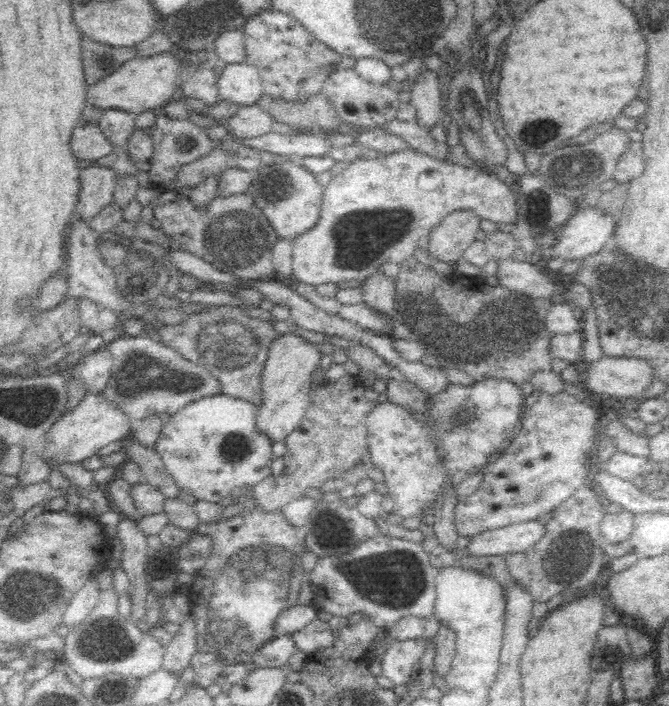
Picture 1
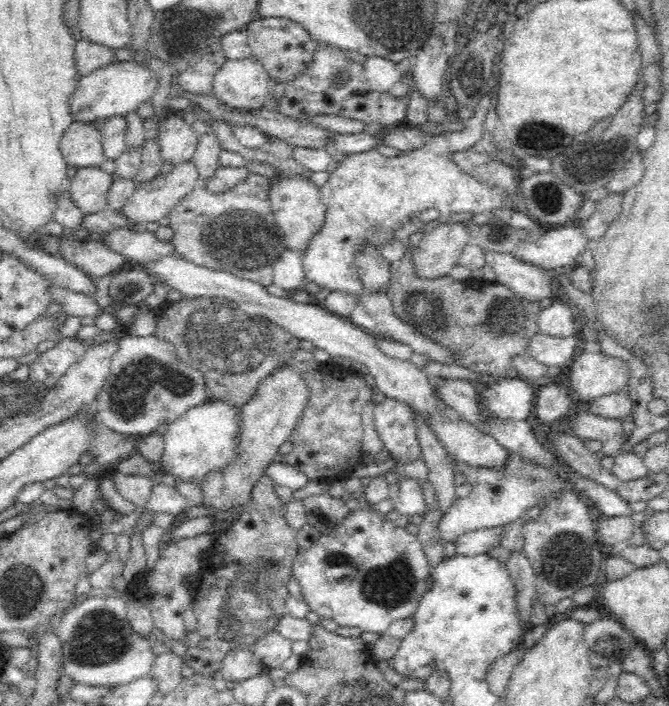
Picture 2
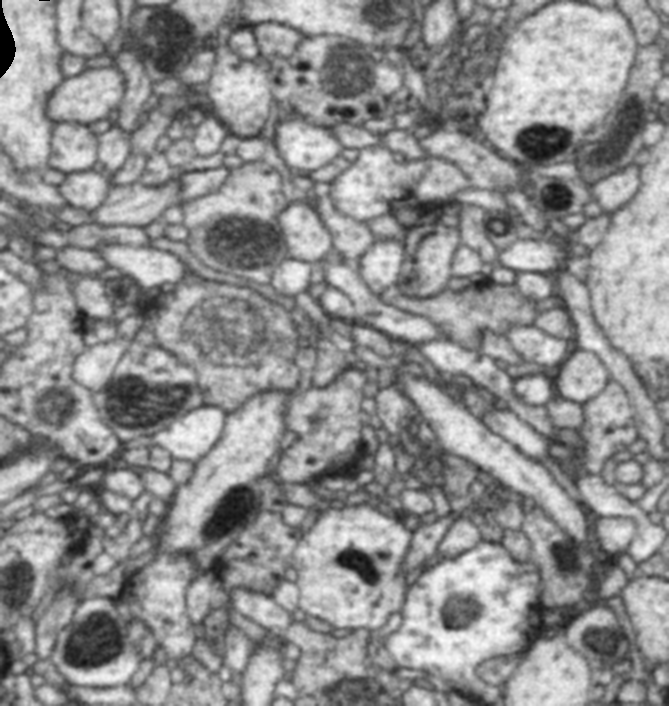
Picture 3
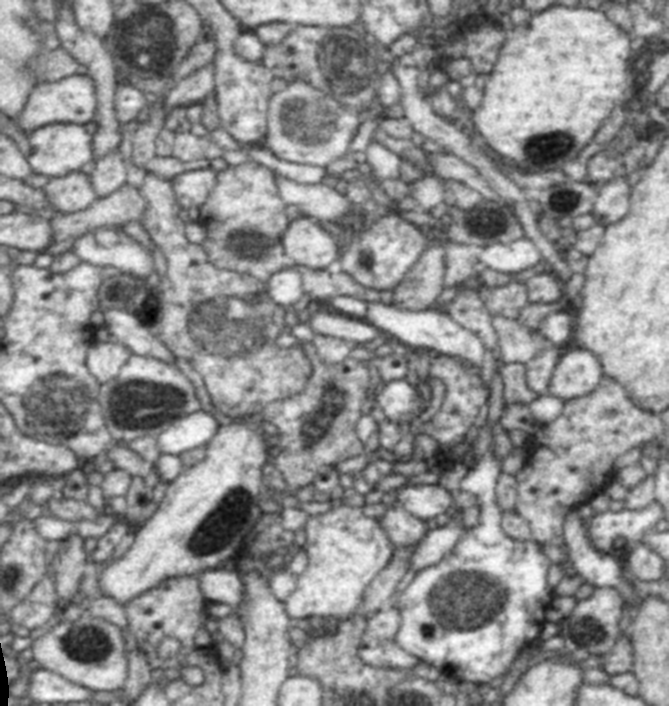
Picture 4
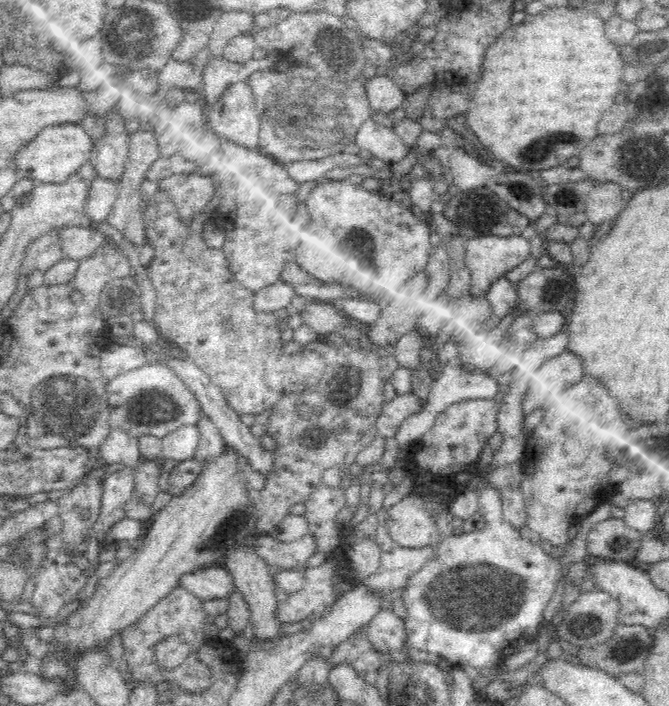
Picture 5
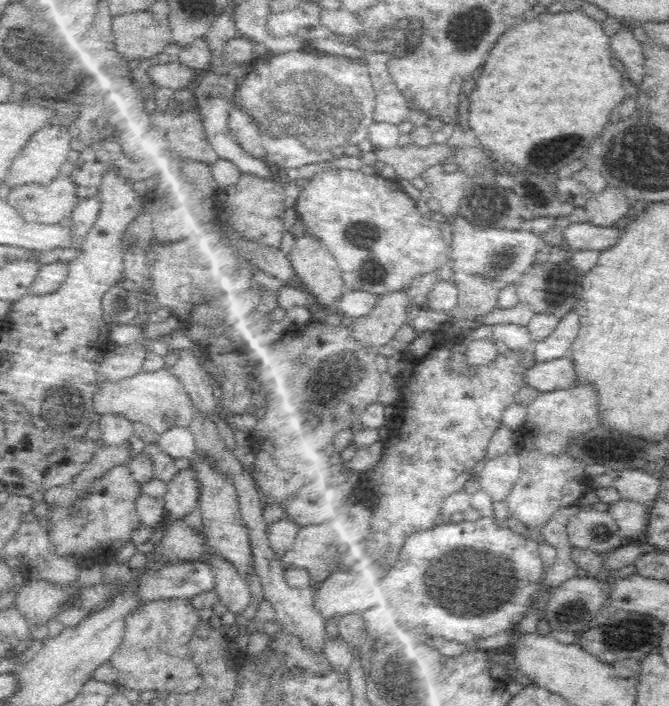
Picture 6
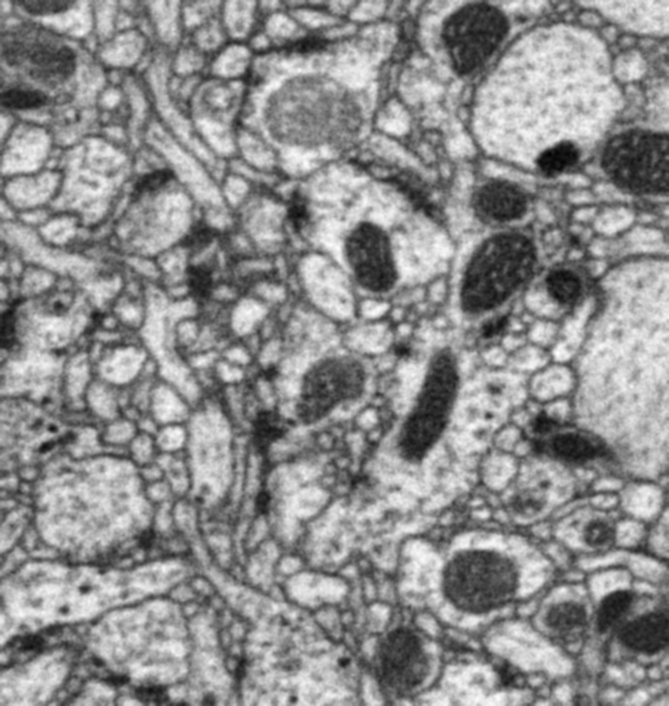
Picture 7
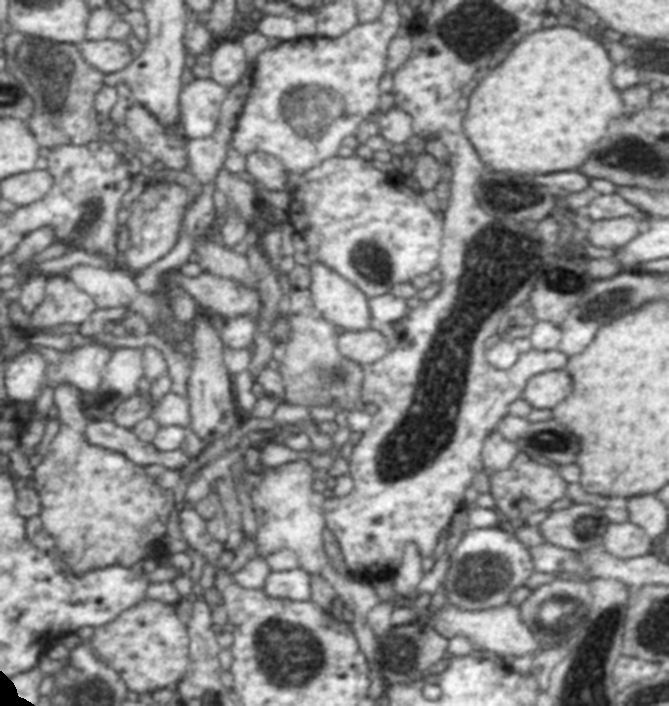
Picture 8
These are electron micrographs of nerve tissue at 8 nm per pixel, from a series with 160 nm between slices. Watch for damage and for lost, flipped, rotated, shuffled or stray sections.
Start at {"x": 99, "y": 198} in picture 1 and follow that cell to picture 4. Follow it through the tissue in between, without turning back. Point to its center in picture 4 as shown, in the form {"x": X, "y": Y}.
{"x": 74, "y": 192}

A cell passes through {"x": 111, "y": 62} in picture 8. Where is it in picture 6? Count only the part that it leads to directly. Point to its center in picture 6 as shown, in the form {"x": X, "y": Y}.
{"x": 137, "y": 35}

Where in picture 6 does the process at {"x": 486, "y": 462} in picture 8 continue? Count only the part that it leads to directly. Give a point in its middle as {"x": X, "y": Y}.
{"x": 501, "y": 473}

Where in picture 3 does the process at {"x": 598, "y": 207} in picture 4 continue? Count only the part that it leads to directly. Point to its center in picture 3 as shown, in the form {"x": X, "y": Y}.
{"x": 613, "y": 192}

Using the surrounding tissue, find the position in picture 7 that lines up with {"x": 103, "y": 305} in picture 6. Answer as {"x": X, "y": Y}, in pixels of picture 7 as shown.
{"x": 100, "y": 300}

